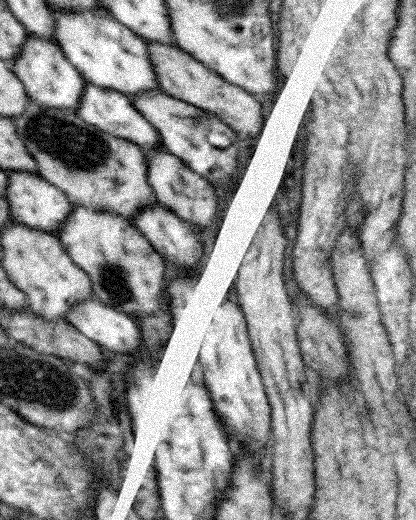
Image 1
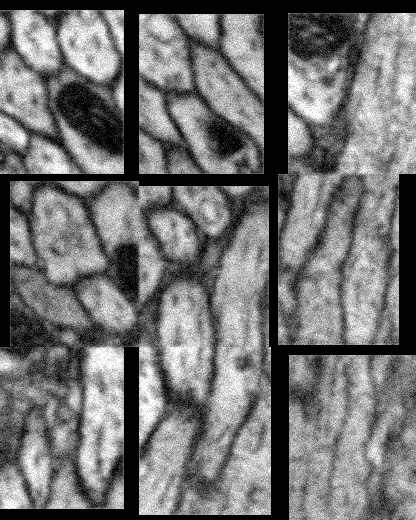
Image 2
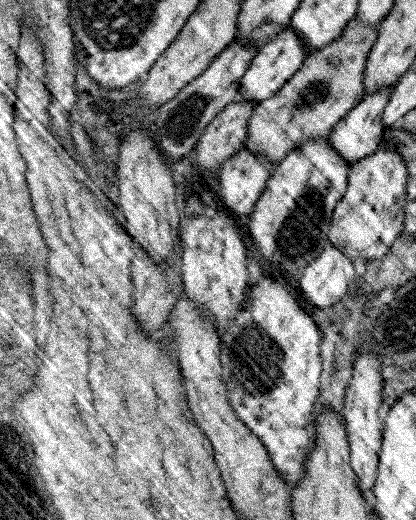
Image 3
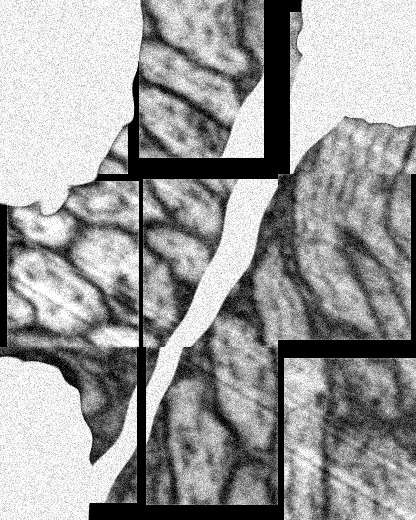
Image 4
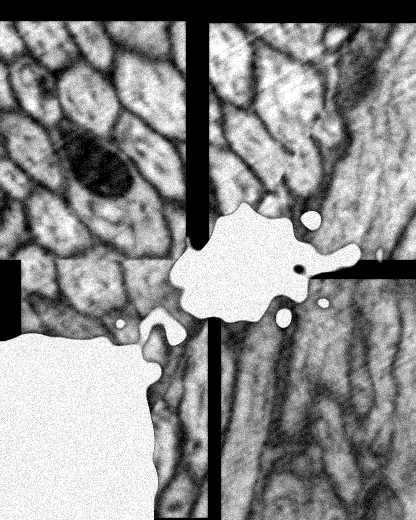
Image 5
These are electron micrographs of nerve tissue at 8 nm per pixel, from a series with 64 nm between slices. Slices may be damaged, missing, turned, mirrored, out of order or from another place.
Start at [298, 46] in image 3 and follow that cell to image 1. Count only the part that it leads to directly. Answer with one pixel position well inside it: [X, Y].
[108, 110]

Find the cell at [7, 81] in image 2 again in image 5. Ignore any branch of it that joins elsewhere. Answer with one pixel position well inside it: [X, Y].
[28, 144]

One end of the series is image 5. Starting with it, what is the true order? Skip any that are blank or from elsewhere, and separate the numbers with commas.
5, 4, 1, 2, 3

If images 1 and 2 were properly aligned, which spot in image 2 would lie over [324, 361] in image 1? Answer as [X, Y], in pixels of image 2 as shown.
[300, 392]

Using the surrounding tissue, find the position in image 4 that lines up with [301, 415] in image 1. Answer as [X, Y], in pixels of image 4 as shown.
[315, 423]

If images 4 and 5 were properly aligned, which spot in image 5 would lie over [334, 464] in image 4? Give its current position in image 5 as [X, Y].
[268, 475]

